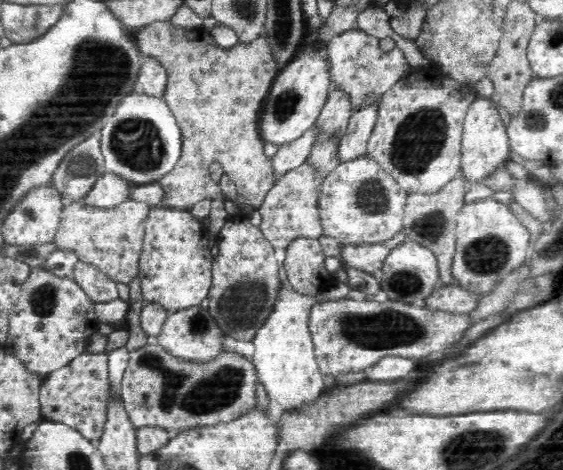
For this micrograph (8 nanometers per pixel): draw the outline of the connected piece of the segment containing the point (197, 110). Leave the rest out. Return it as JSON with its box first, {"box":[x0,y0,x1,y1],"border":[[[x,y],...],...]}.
{"box":[133,20,279,212],"border":[[[170,20],[151,22],[133,32],[135,44],[143,57],[151,57],[163,66],[167,73],[167,84],[161,98],[168,104],[181,127],[182,156],[175,170],[163,178],[159,185],[163,186],[164,198],[159,209],[176,209],[190,212],[201,200],[219,198],[220,186],[211,180],[209,167],[213,162],[223,166],[223,171],[231,179],[242,198],[249,202],[254,210],[259,210],[267,192],[278,182],[274,175],[272,158],[264,154],[265,141],[259,135],[259,120],[263,102],[269,94],[271,82],[279,72],[278,64],[270,49],[265,31],[257,40],[249,45],[237,44],[235,51],[221,48],[205,28],[187,30],[173,25]]]}

